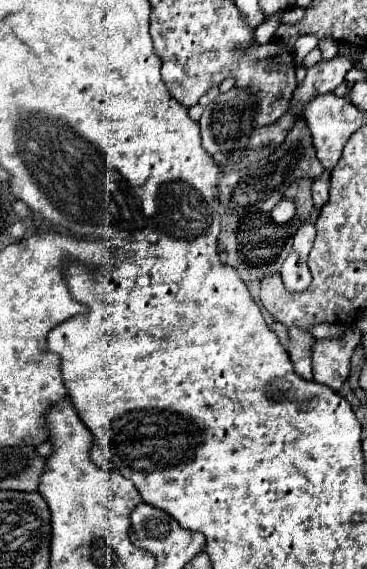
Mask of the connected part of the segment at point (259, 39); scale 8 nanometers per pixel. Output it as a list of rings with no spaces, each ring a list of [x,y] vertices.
[[[268,17],[252,35],[252,41],[258,43],[258,45],[264,45],[268,41],[272,41],[272,35],[274,35],[274,29],[280,25],[280,21],[276,21],[274,17]]]

